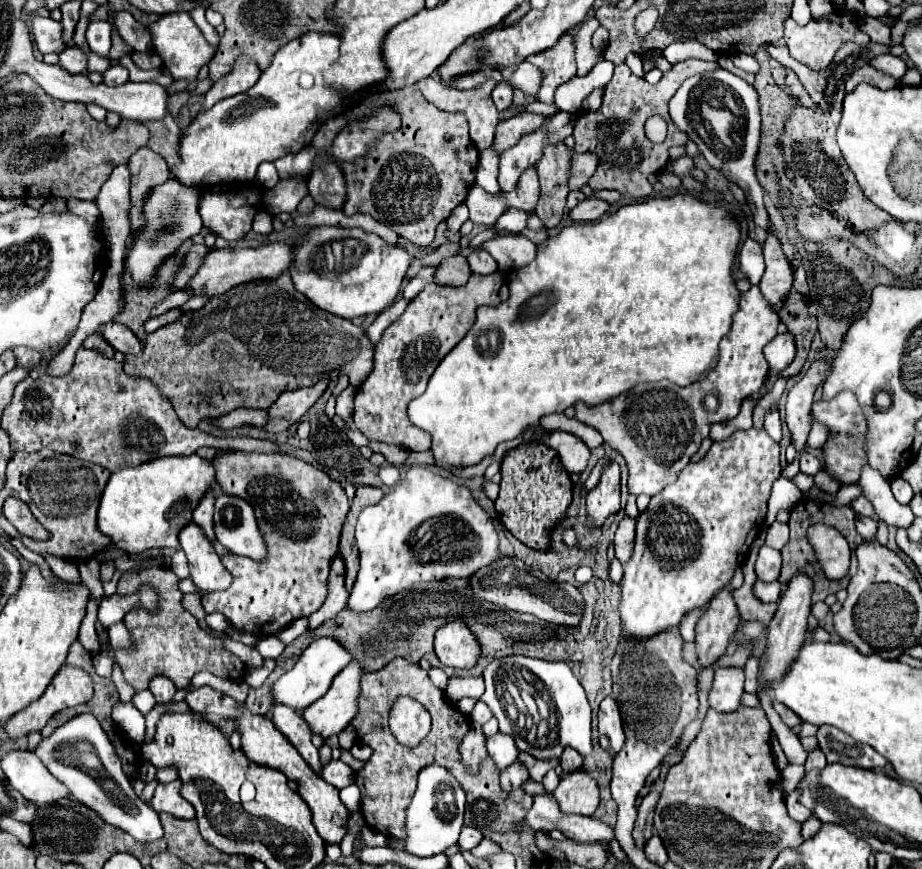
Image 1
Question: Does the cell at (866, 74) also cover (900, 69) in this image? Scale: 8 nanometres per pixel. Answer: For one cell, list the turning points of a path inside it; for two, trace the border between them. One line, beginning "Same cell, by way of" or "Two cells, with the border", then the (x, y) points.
Two cells, with the border (869, 64), (872, 67), (878, 68), (880, 71), (882, 71), (882, 73), (889, 75), (890, 77), (892, 77), (892, 79), (895, 79), (900, 83)

